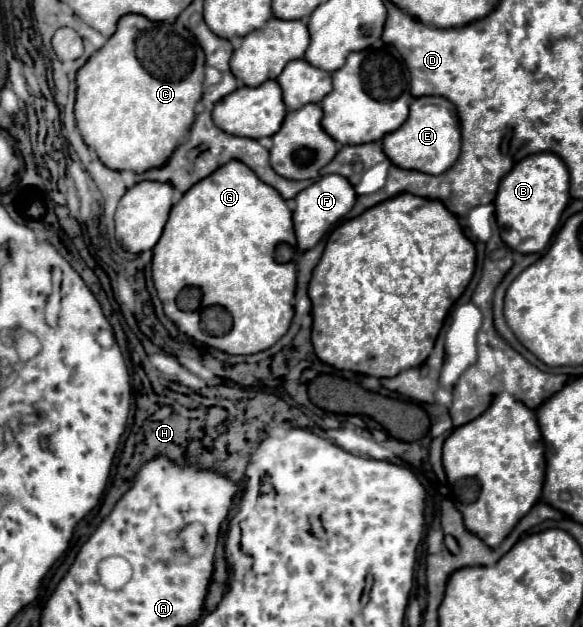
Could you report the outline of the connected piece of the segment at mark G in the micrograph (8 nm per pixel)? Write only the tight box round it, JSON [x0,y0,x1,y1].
[152,161,297,355]

